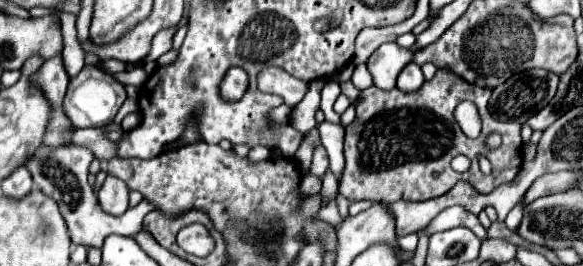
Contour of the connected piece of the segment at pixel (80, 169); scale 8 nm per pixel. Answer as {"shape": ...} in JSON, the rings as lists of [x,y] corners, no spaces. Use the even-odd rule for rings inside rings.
{"shape":[[[44,145],[36,151],[34,159],[26,161],[26,169],[34,177],[34,185],[50,199],[54,199],[60,207],[62,217],[66,219],[68,233],[72,243],[84,245],[84,247],[102,247],[104,239],[112,233],[134,237],[142,231],[142,219],[146,213],[154,211],[154,203],[140,201],[136,207],[128,207],[126,213],[114,217],[102,211],[98,197],[94,195],[90,183],[88,183],[88,165],[94,161],[94,153],[90,149],[82,147],[62,147],[62,149],[46,149]]]}

